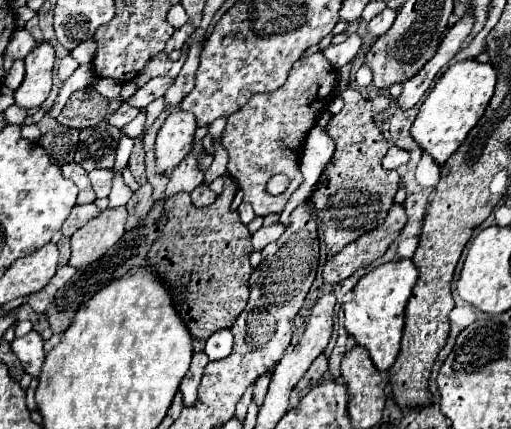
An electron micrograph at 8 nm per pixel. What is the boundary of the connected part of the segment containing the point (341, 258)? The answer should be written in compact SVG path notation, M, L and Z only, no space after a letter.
M393 204L383 224L363 234L363 238L359 238L357 242L351 242L349 246L345 246L345 250L337 252L335 256L329 256L329 260L323 266L325 282L339 284L359 268L365 268L373 260L381 258L389 248L389 244L399 236L405 222L407 214L403 204Z

